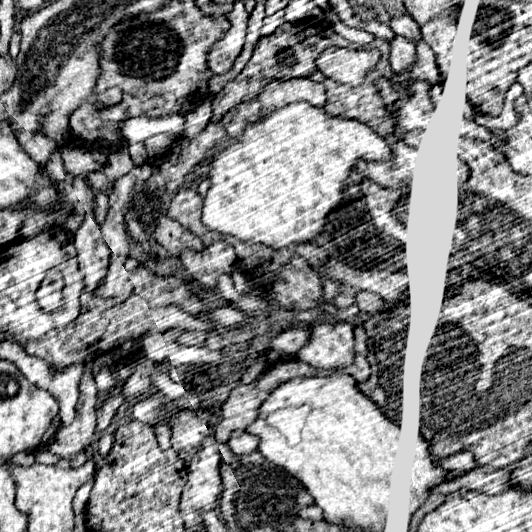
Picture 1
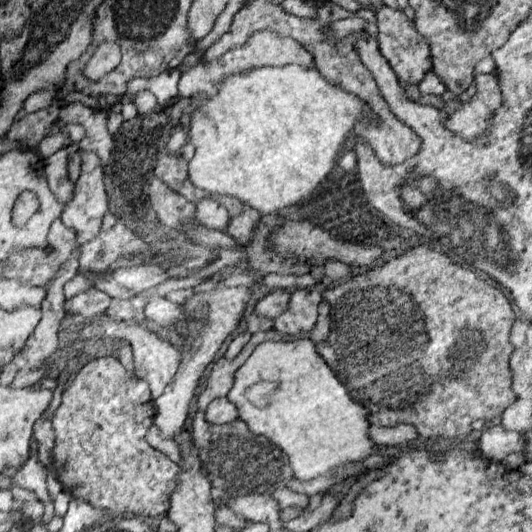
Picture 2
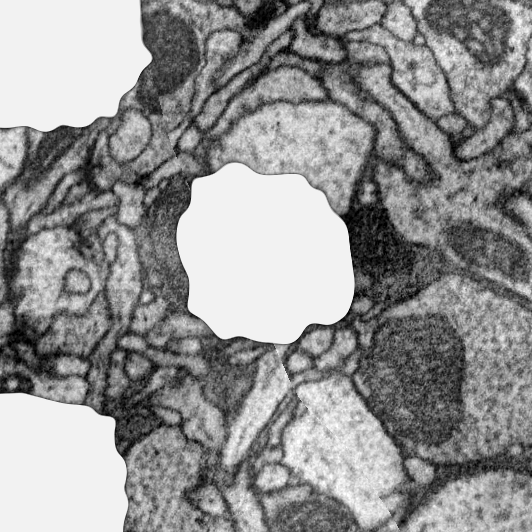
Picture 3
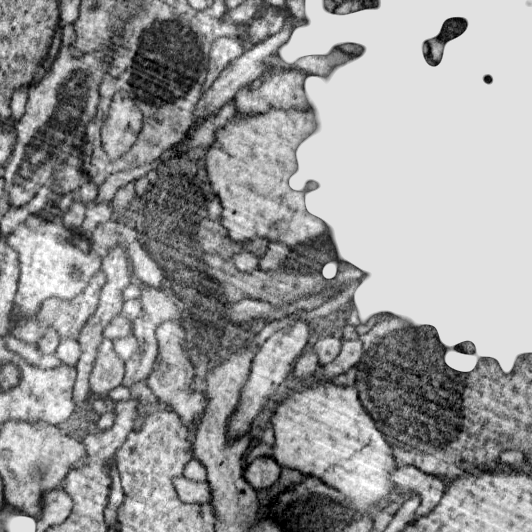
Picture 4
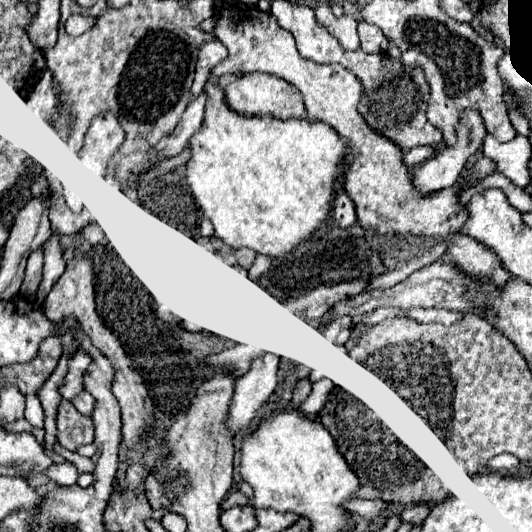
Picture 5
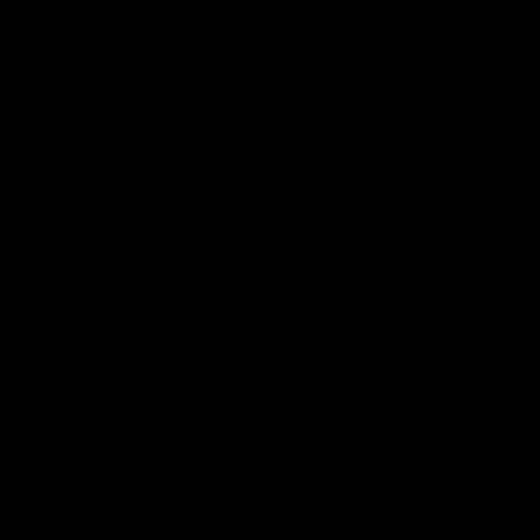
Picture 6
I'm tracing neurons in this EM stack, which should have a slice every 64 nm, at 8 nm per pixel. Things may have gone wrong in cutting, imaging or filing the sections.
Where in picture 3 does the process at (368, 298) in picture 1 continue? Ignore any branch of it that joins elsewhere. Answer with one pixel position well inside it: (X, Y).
(361, 304)

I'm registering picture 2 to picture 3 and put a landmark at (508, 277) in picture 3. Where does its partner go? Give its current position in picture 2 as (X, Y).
(475, 252)

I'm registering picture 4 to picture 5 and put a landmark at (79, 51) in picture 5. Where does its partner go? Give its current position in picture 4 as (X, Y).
(96, 31)

